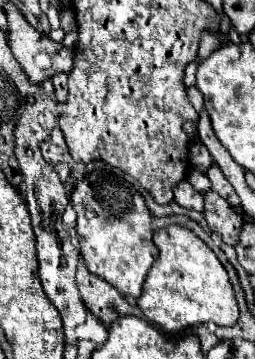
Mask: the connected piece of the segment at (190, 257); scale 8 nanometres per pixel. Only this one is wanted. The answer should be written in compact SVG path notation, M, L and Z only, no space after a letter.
M166 226L154 232L154 244L160 254L152 264L138 308L148 320L166 332L178 332L186 326L214 322L216 326L234 326L238 320L238 304L228 274L216 254L188 228Z

